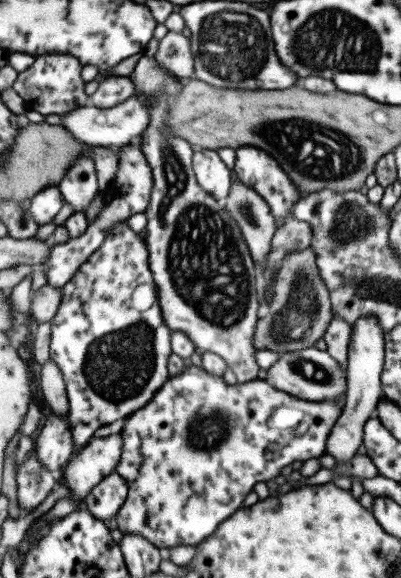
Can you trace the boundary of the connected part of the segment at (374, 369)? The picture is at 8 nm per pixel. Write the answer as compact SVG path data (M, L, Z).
M360 316L351 326L350 339L346 352L346 391L343 409L327 435L324 454L333 456L337 464L345 463L357 454L362 444L363 424L374 416L377 400L381 398L380 374L384 361L383 332L374 316Z

